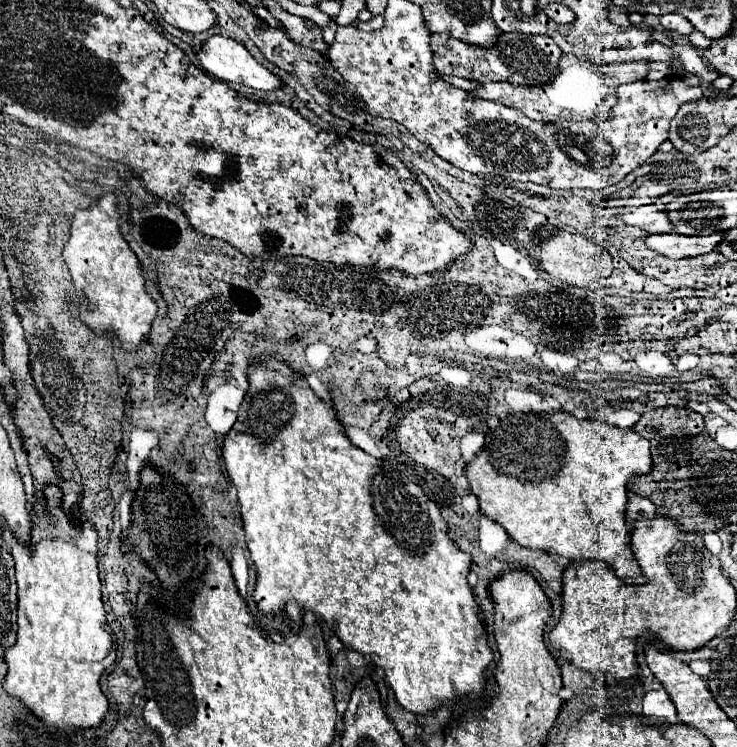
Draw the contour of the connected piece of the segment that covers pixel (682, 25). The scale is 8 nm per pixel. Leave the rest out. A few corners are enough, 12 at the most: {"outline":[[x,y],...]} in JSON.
{"outline":[[661,15],[663,29],[689,35],[695,29],[685,17]]}

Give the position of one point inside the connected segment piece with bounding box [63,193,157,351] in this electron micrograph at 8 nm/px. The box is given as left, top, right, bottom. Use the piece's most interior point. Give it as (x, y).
(101, 265)

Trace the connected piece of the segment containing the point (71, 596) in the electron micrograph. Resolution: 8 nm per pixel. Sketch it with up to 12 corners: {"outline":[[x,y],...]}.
{"outline":[[43,487],[15,559],[3,689],[47,725],[95,727],[115,661],[97,531]]}

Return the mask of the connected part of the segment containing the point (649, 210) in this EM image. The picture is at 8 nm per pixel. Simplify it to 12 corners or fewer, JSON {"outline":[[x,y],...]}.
{"outline":[[655,205],[623,213],[627,225],[647,233],[673,233],[675,225]]}

